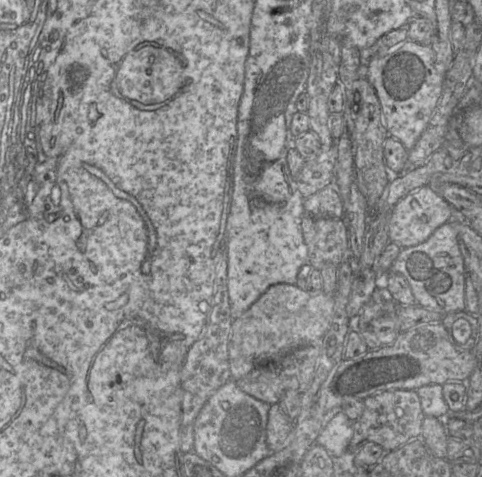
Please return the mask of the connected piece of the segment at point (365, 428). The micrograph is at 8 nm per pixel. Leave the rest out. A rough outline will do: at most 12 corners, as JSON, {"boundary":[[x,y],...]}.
{"boundary":[[416,390],[365,398],[349,454],[369,442],[390,452],[420,438]]}

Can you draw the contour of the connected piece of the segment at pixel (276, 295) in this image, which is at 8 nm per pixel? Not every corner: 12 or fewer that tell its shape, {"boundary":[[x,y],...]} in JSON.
{"boundary":[[271,286],[232,323],[231,380],[319,344],[334,295]]}

